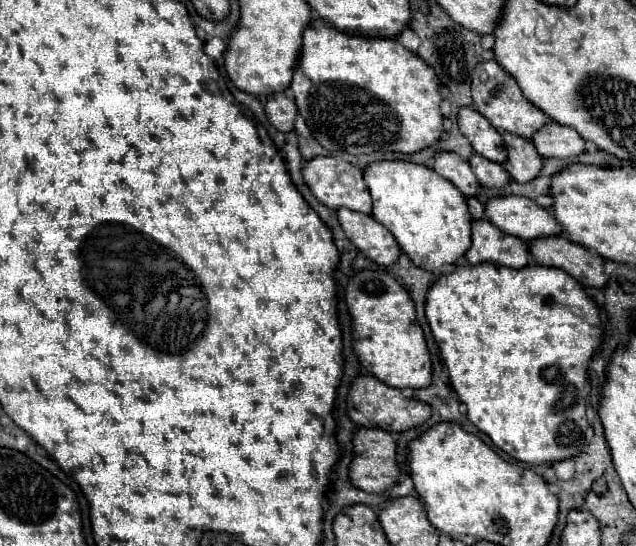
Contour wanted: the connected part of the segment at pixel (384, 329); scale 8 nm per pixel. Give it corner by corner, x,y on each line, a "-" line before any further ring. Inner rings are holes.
360,270
346,286
346,306
352,316
352,350
364,370
392,388
424,388
432,380
432,364
422,328
416,324
414,302
408,292
386,270

